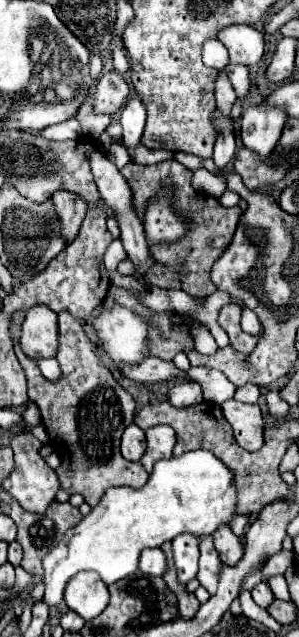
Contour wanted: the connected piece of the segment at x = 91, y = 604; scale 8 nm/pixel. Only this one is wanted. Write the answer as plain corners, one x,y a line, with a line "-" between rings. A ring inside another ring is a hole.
79,572
67,584
65,602
69,610
77,612
85,620
91,620
107,608
109,590
103,580
99,580
97,572

